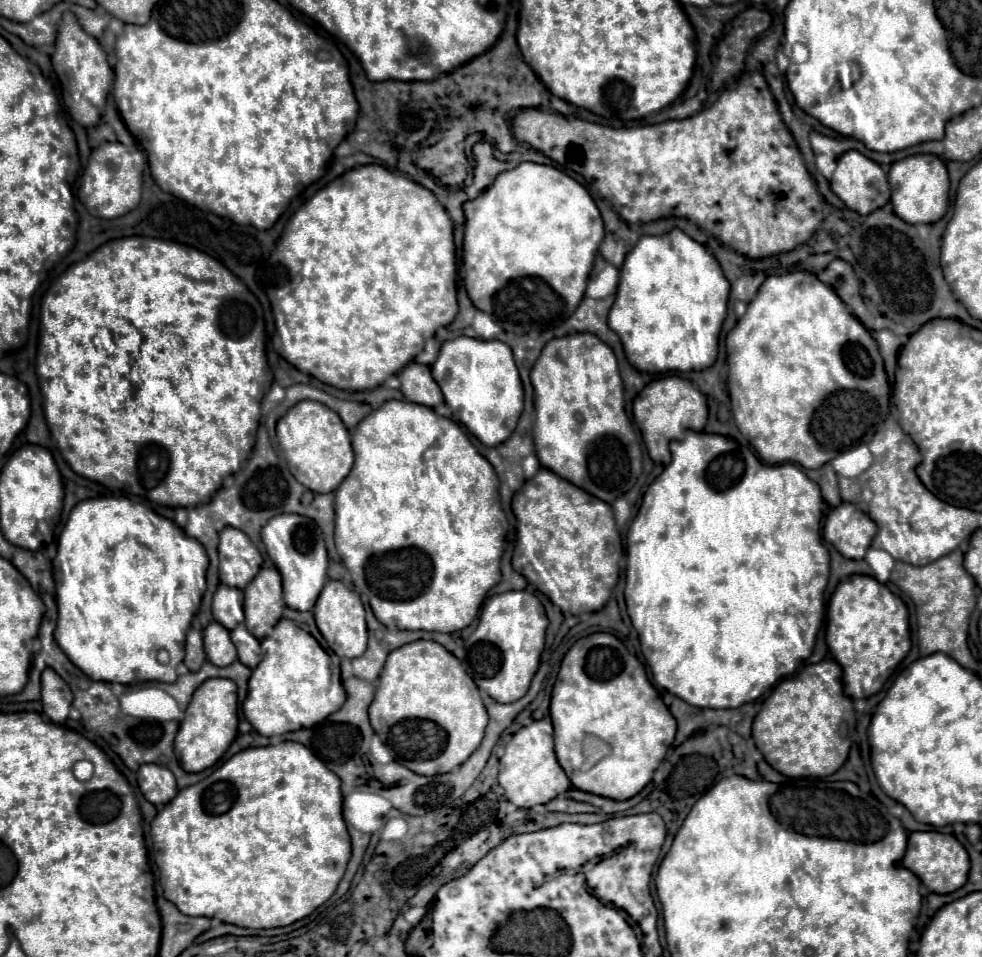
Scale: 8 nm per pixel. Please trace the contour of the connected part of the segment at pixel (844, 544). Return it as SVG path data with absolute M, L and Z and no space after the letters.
M840 503L828 513L822 535L846 559L864 559L876 535L876 523L856 505Z

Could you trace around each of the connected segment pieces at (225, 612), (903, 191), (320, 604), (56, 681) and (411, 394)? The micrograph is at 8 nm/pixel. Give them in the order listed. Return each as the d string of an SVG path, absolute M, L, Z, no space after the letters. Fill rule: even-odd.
M220 585L212 601L212 615L220 625L232 631L236 625L244 621L242 605L244 605L244 593L240 589Z
M908 155L896 163L892 163L888 171L888 181L892 189L892 207L894 213L900 215L906 223L934 223L938 221L948 209L948 171L946 163L938 155Z
M328 581L324 585L324 591L320 593L320 599L316 601L314 607L314 619L316 625L326 639L328 647L338 655L338 657L360 657L366 651L368 643L368 629L364 621L364 605L360 601L360 595L352 589L348 589L342 581Z
M44 669L42 673L42 705L44 715L52 723L62 725L68 719L68 711L72 705L72 691L68 683L54 669Z
M412 361L398 373L398 377L402 381L400 391L404 393L406 401L420 403L426 407L436 407L444 401L440 385L432 379L428 365Z

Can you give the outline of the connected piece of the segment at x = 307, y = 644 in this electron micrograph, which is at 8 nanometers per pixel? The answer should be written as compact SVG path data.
M280 619L272 635L262 641L262 661L252 671L248 681L248 697L242 705L242 711L252 727L264 737L308 729L316 723L322 723L332 711L336 711L336 705L328 703L328 687L328 653L310 633L296 627L294 621Z

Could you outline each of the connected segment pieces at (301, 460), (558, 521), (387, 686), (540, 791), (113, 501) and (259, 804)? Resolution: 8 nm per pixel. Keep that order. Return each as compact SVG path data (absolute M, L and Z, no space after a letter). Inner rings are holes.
M300 401L278 419L272 446L278 457L284 457L292 475L316 493L332 493L348 475L354 463L350 433L342 419L328 407L316 401Z
M540 469L538 475L526 481L524 489L514 497L512 509L518 521L518 539L512 555L514 569L522 573L530 585L542 591L564 613L580 615L586 611L602 609L618 581L622 559L622 539L616 529L612 507L594 495L588 495L584 489L572 485L570 481L558 477L554 471Z
M414 641L388 655L370 705L370 723L392 749L394 761L418 775L440 775L462 765L478 749L488 713L476 683L450 651L434 641Z
M548 719L534 721L532 725L522 727L512 737L500 759L498 783L504 789L504 797L518 807L534 807L540 803L544 805L570 789L570 779L556 761L552 723Z
M98 497L98 499L86 499L80 501L60 533L58 541L58 555L52 563L54 567L54 581L56 581L56 605L58 605L58 623L54 631L54 639L60 645L60 649L70 657L70 661L82 669L90 679L94 681L108 681L108 683L132 683L132 681L164 681L172 683L178 678L178 663L184 659L184 641L186 633L190 629L192 617L196 615L200 607L200 599L206 591L206 569L208 569L208 555L204 547L188 537L174 521L160 517L150 507L142 503L134 503L126 497Z
M284 741L278 745L244 749L236 753L232 759L228 759L224 765L220 765L212 775L208 775L200 783L180 789L176 799L172 799L172 803L162 807L162 811L152 821L150 833L154 845L154 861L158 865L158 873L160 873L158 879L164 889L164 897L172 901L184 915L216 917L224 923L232 923L238 927L272 929L272 927L292 925L294 921L308 917L314 909L326 903L334 895L346 871L346 863L350 859L350 835L340 813L342 813L342 793L340 793L338 775L332 775L332 771L328 771L328 767L324 767L324 763L320 763L320 759L316 759L316 755L312 755L312 751L308 751L302 743Z

